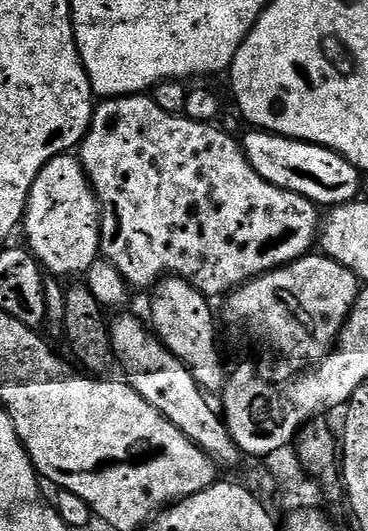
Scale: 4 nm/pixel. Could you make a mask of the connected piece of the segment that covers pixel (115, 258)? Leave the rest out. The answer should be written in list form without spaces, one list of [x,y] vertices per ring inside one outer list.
[[[146,94],[97,103],[80,157],[91,183],[104,198],[106,193],[105,201],[114,205],[118,217],[118,231],[108,242],[108,261],[135,291],[149,291],[167,276],[173,276],[193,284],[207,299],[221,299],[251,280],[303,261],[319,241],[319,207],[294,190],[285,190],[262,178],[247,160],[239,139],[216,127],[164,112]]]

